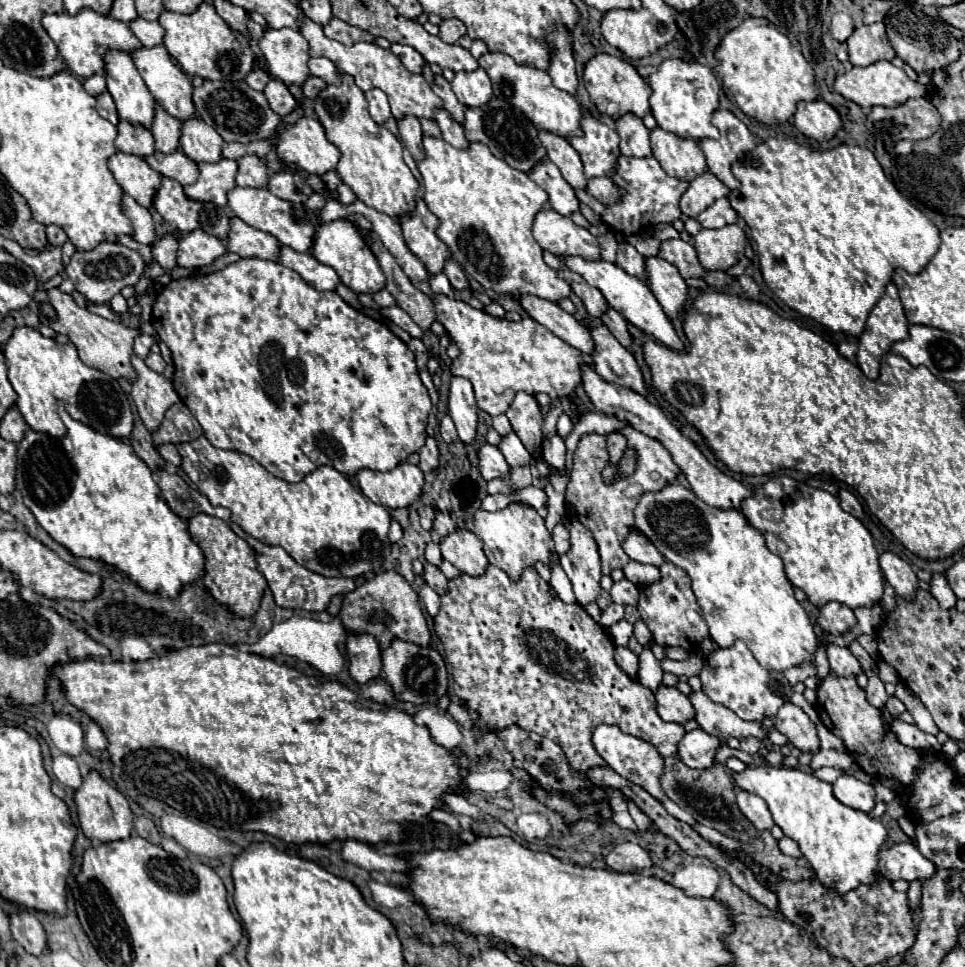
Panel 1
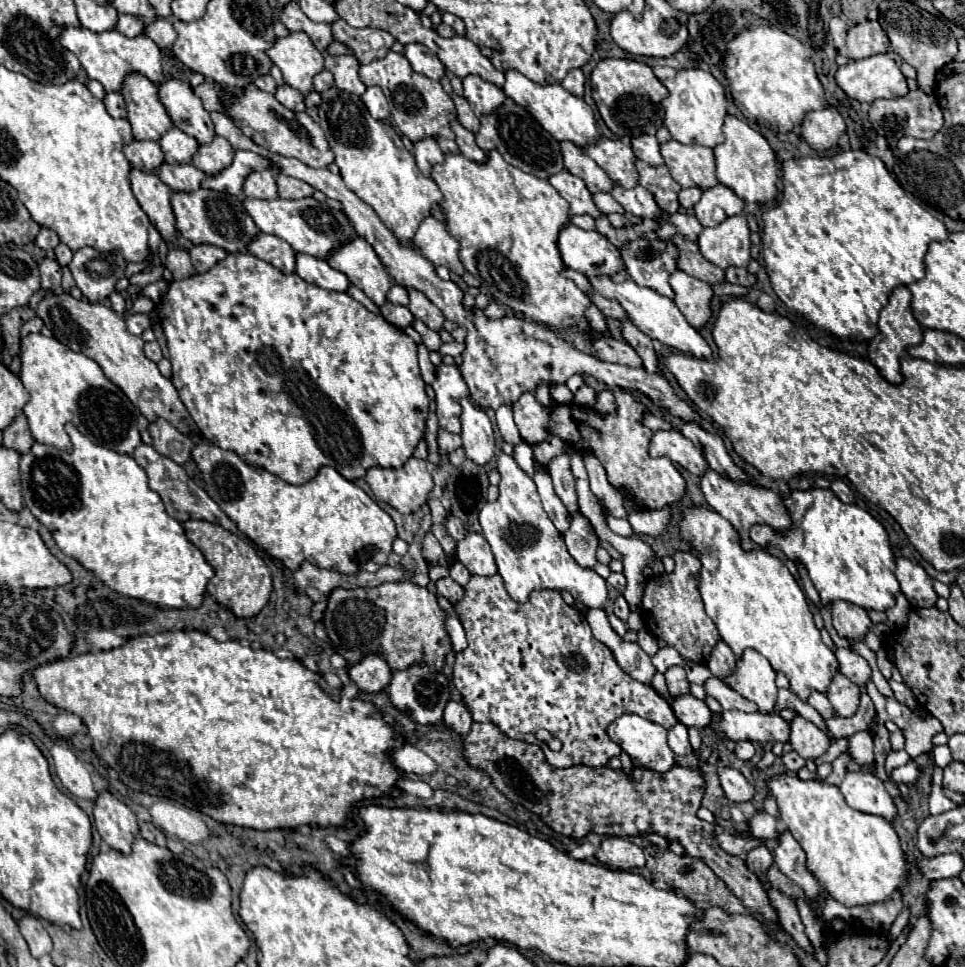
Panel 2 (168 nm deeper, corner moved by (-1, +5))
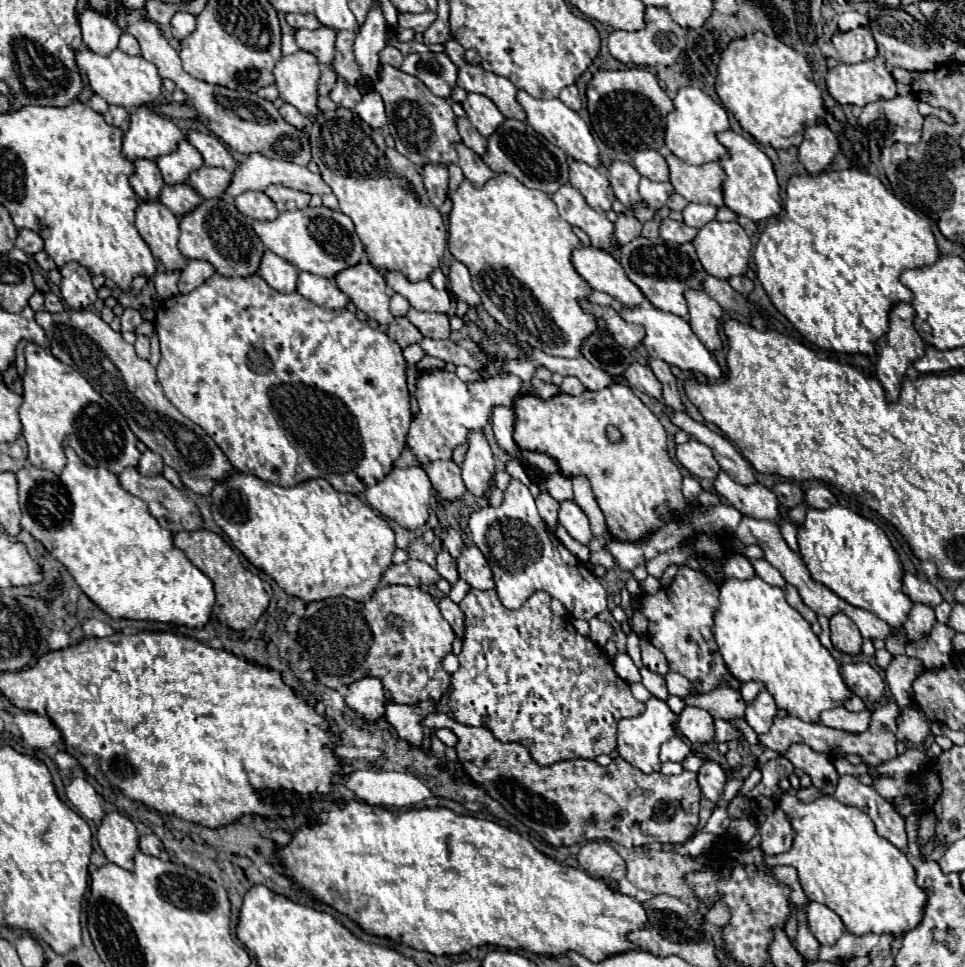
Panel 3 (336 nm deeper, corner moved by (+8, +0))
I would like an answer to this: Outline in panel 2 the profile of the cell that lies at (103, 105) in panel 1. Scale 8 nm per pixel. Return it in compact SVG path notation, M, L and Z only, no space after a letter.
M117 91L107 93L105 99L103 99L103 103L105 103L105 109L107 109L107 113L111 117L115 117L115 119L117 117L125 117L125 101L123 101L121 93L117 93Z

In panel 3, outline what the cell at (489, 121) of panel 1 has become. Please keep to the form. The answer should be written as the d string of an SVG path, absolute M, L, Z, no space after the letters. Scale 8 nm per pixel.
M506 120L488 138L488 152L482 156L482 160L486 162L486 166L490 170L506 172L506 174L518 178L524 186L542 190L548 196L552 196L560 186L570 182L568 180L568 162L566 162L564 150L554 146L552 142L548 142L544 136L540 136L540 144L538 144L536 130L530 124L518 122L518 120Z

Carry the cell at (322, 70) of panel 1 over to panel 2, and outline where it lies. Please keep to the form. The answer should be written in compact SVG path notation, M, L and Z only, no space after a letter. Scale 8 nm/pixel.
M327 55L325 57L325 69L333 73L335 85L343 91L363 95L365 85L359 79L359 61L353 55Z

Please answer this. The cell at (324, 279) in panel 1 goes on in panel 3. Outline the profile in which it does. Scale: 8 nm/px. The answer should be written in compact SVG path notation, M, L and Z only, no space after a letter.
M300 272L298 292L306 300L310 300L326 310L344 310L346 304L350 302L350 298L344 292L340 292L334 282L330 282L324 276L310 274L310 272Z

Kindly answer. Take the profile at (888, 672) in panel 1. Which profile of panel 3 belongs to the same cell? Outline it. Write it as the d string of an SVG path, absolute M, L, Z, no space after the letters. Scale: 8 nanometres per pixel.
M896 656L886 668L886 684L898 704L898 714L902 714L902 710L912 704L912 684L922 670L922 662L910 656Z

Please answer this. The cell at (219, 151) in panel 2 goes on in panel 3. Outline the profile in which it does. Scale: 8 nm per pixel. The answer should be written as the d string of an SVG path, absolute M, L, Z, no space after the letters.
M202 166L200 170L190 174L190 186L202 198L222 198L230 184L230 178L230 172L224 172L224 168Z

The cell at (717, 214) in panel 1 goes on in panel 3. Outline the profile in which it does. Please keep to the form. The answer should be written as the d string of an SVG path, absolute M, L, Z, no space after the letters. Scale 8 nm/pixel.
M688 204L682 212L684 222L692 228L702 228L704 224L708 224L710 220L714 220L716 216L716 206L712 204Z

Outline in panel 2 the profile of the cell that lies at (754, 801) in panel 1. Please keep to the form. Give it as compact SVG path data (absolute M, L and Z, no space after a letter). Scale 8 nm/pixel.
M731 767L721 769L719 781L721 781L721 787L723 787L727 799L731 799L735 803L745 803L755 797L753 785L737 769L731 769Z

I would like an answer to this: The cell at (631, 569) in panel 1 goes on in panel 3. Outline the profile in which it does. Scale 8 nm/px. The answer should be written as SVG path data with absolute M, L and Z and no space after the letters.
M564 500L564 502L560 502L560 504L562 504L562 508L560 508L560 512L558 512L560 524L568 530L568 534L570 534L574 540L578 540L578 542L582 542L582 544L590 544L592 532L590 532L590 524L588 524L586 514L584 514L574 502L570 502L570 500Z

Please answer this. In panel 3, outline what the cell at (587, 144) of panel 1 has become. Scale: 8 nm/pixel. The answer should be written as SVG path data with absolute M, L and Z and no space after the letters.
M614 162L608 166L608 178L610 178L610 184L612 184L616 198L626 208L642 204L642 196L638 194L640 174L636 172L634 166L630 166L626 162Z

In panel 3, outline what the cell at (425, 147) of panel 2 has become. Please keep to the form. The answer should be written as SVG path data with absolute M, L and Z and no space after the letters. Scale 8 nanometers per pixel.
M428 164L424 166L424 186L428 190L428 196L436 208L440 208L446 200L448 190L448 168Z

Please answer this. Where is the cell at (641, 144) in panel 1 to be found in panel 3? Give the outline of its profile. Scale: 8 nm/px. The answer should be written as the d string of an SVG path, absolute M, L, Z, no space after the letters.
M642 150L634 156L634 168L654 182L668 182L670 170L666 160L656 150Z

